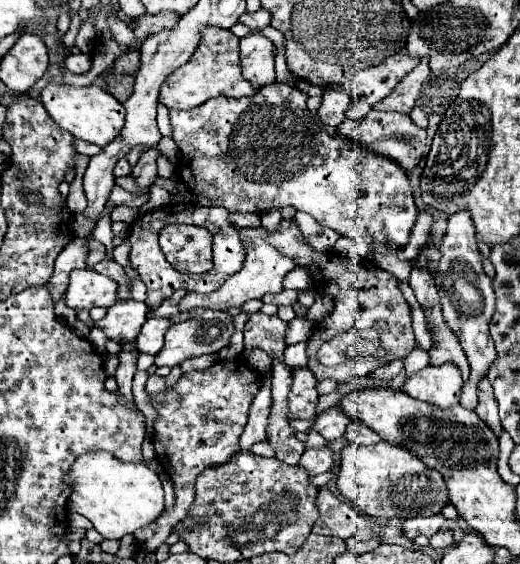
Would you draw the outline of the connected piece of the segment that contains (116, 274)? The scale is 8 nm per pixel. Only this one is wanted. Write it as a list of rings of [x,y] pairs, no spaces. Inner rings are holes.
[[[111,255],[103,257],[103,261],[99,261],[93,269],[107,275],[107,277],[111,277],[113,281],[117,281],[117,285],[119,285],[119,301],[129,299],[129,277],[125,275],[123,267],[119,263],[115,263],[115,259]]]

